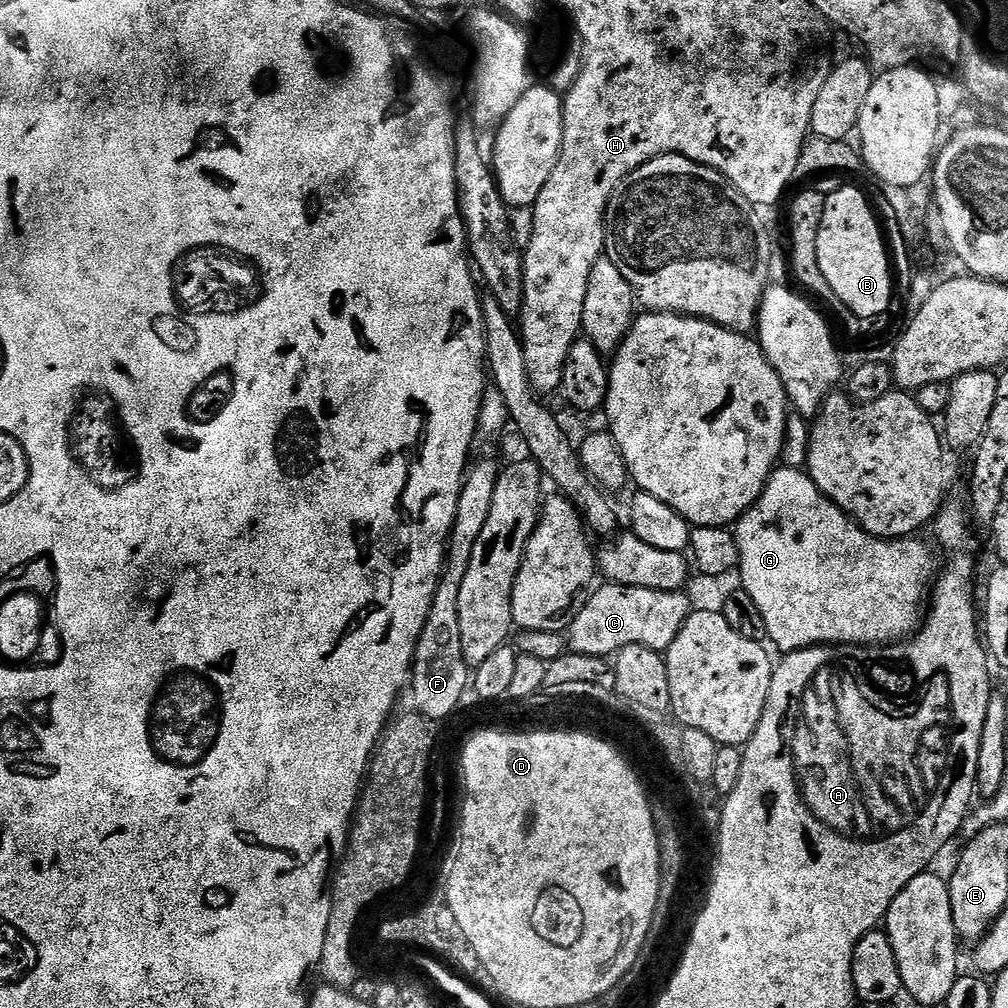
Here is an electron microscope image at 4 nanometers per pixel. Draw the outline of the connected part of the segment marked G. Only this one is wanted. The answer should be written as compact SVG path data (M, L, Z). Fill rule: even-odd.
M777 467L766 482L762 494L754 502L754 506L750 506L750 510L746 510L743 516L736 521L734 535L740 551L738 577L740 576L741 582L744 583L741 584L743 591L748 592L750 598L754 598L754 606L758 606L758 611L762 613L762 622L767 639L772 639L781 648L781 653L800 654L803 648L812 648L815 644L817 646L825 644L883 646L903 641L905 638L911 637L921 627L926 593L929 591L934 580L934 573L937 571L936 560L932 557L931 550L922 541L916 540L920 538L885 538L883 536L872 536L869 532L865 532L852 516L844 512L830 497L824 495L823 490L812 481L812 477L808 475L807 471L799 468Z

